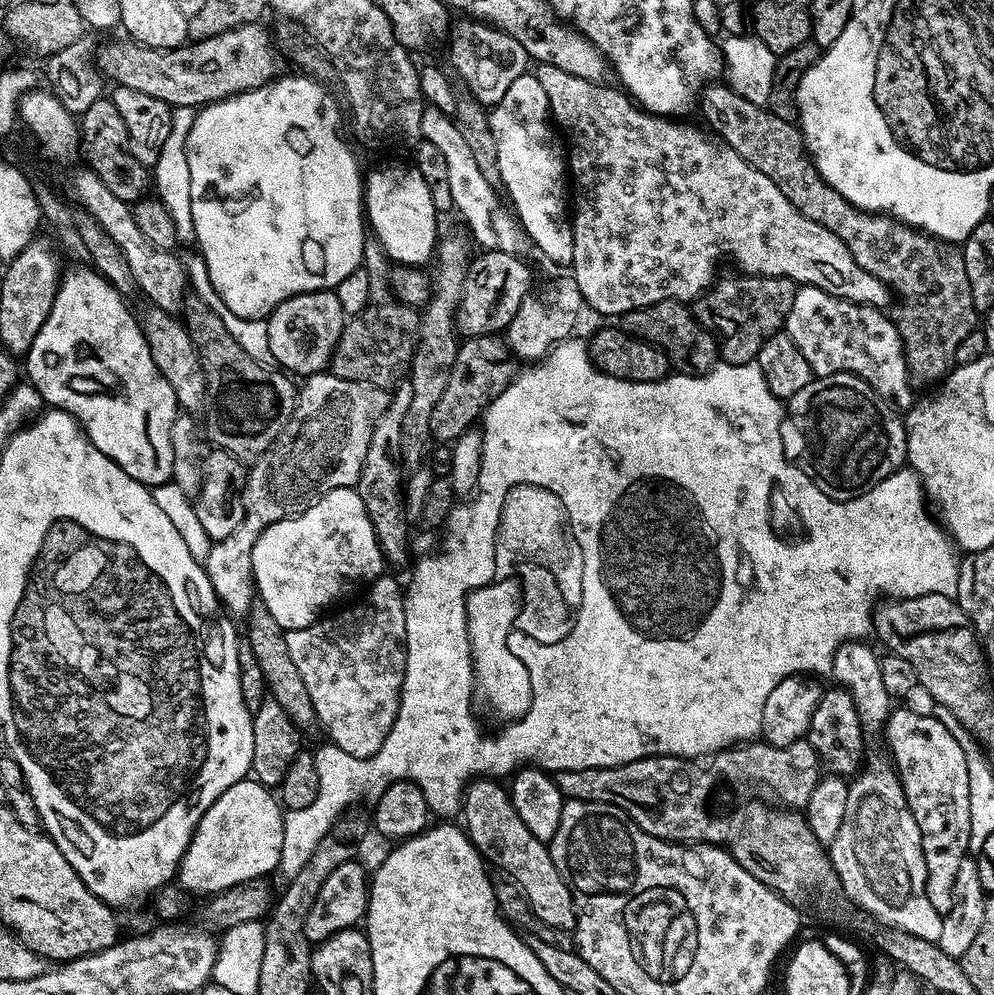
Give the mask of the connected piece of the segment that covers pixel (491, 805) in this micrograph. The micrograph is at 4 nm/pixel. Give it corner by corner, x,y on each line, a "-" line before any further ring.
473,779
464,790
462,801
462,821
472,844
489,865
497,864
503,875
509,876
526,894
534,914
542,918
546,926
557,930
575,929
576,904
572,900
572,892
564,880
563,874
554,866
552,856
548,852
548,844
534,838
530,830
526,830
522,818
518,818
518,810
514,810
509,789
504,788
499,779

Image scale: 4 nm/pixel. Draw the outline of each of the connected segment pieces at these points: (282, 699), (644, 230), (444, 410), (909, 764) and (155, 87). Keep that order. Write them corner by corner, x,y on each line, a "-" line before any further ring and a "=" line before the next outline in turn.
254,604
246,617
246,632
244,638
250,642
250,648
254,653
254,658
258,661
258,666
262,669
262,674
266,678
268,696
286,710
288,717
296,724
297,729
305,730
311,724
317,723
316,711
310,702
310,694
306,694
306,684
302,682
302,676
298,674
298,668
294,662
290,662
290,650
286,650
286,638
284,629
270,618
270,610
266,610
264,605
=
536,64
534,74
538,78
538,82
542,82
542,90
546,90
551,119
566,141
566,168
570,173
571,183
572,180
576,183
576,200
574,196
574,211
570,216
572,233
574,234
574,258
570,265
570,274
578,282
578,290
582,290
582,298
589,309
592,307
594,311
601,312
604,316
619,318
625,316
630,310
638,310
642,306
650,306
654,302
662,302
663,300
691,302
701,292
707,292
712,287
718,276
716,263
723,256
729,256
740,267
737,269
741,273
750,276
788,276
791,280
796,281
797,285
809,284
810,287
820,291
817,293
828,298
837,296
855,304
865,304
881,310
887,309
888,303
893,303
894,297
890,289
881,280
874,278
874,274
870,274
870,270
862,270
862,266
858,266
858,262
854,262
854,254
850,254
846,242
842,242
842,238
838,238
838,234
826,230
826,226
822,226
818,222
806,219
788,201
786,194
782,194
782,190
778,190
778,186
774,186
771,178
754,170
754,166
747,164
731,146
717,142
703,127
700,127
701,129
691,128
690,125
684,124
688,122
677,122
672,118
646,112
643,107
633,103
617,87
607,88
609,85
604,82
595,84
586,78
580,78
578,74
568,74
566,70
558,70
558,66
=
499,335
473,336
465,339
457,347
456,361
452,367
450,378
446,382
446,390
434,406
434,414
430,414
430,430
433,441
441,440
445,446
451,445
464,432
473,427
472,424
481,419
492,397
508,385
514,378
514,371
504,361
506,344
=
906,706
893,707
888,715
888,722
882,729
884,740
892,751
891,763
900,777
900,785
904,788
908,809
914,814
914,822
918,822
920,837
924,839
924,857
928,871
928,897
930,906
945,916
955,902
955,883
961,863
969,859
970,845
970,774
966,770
966,754
962,746
954,738
951,727
939,720
939,715
914,714
=
259,23
243,24
214,38
185,42
179,48
151,48
134,40
112,40
95,49
94,68
113,85
139,90
172,108
199,109
215,100
261,88
281,75
282,53
273,33

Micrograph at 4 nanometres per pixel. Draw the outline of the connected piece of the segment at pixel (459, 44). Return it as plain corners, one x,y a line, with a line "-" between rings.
461,17
451,25
449,46
454,68
466,86
465,91
485,108
495,107
511,83
525,75
528,64
530,66
526,50
510,34
471,17

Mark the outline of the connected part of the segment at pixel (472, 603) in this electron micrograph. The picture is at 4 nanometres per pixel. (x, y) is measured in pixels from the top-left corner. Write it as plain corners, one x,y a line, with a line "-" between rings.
503,582
487,584
468,593
468,641
472,647
474,688
500,722
519,720
530,710
532,683
522,664
510,652
508,636
513,632
514,619
523,615
523,588

